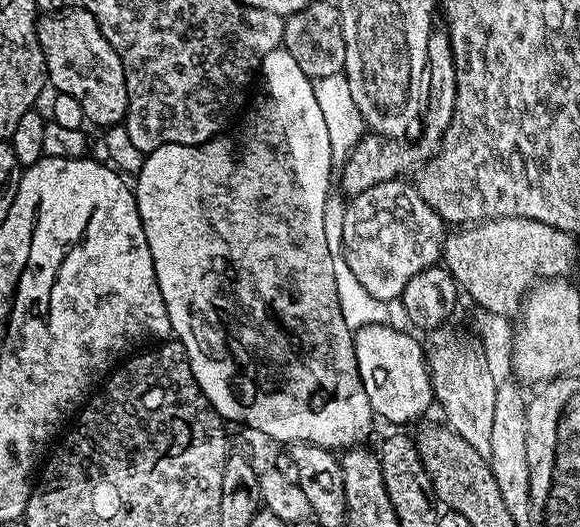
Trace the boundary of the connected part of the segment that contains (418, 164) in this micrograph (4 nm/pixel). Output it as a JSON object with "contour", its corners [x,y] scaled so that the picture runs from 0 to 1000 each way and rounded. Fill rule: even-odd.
{"contour":[[[767,57],[743,59],[738,72],[738,110],[734,112],[734,150],[731,154],[731,226],[728,249],[712,269],[667,266],[650,254],[626,256],[624,268],[600,292],[600,300],[586,313],[590,326],[590,357],[598,374],[619,372],[628,361],[641,361],[655,345],[688,340],[695,330],[712,328],[743,304],[762,275],[766,254],[779,231],[779,216],[786,201],[786,133],[776,102],[776,63]]]}

